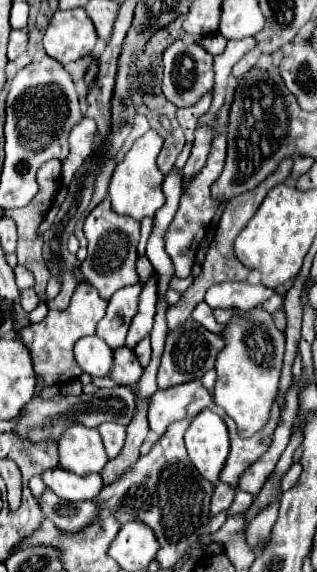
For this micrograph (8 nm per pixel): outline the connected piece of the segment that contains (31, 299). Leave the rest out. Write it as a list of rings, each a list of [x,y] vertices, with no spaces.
[[[33,288],[23,290],[23,300],[21,300],[21,306],[23,306],[27,312],[31,312],[37,304],[39,304],[39,296],[35,294],[35,290],[33,290]]]

